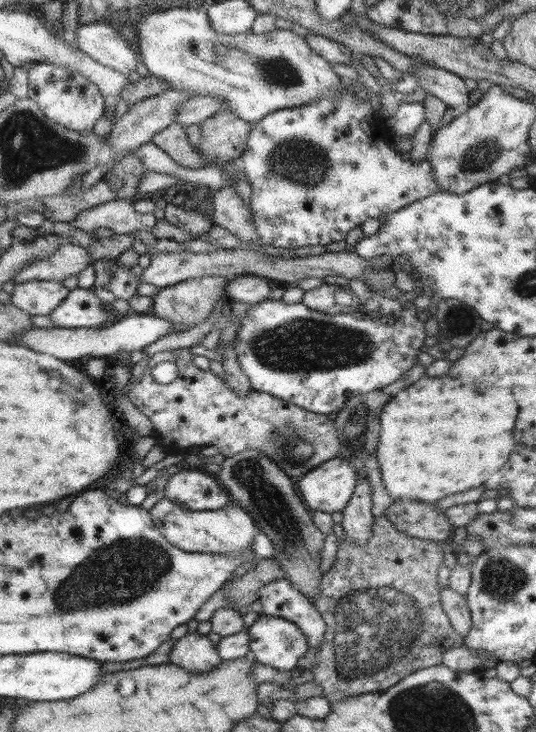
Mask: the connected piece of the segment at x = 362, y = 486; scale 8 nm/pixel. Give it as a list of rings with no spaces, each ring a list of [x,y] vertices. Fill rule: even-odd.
[[[368,478],[358,479],[354,494],[344,508],[342,528],[355,545],[363,545],[372,534],[374,516],[372,508],[372,485]]]

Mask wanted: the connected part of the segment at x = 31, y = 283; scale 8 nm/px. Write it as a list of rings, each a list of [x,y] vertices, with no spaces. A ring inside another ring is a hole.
[[[29,280],[16,284],[11,301],[12,305],[31,316],[48,316],[70,291],[62,281]]]

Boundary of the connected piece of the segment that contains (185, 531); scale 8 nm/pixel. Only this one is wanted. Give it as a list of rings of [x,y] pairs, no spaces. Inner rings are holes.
[[[163,498],[150,510],[154,525],[164,538],[184,552],[197,552],[206,554],[235,555],[249,549],[258,533],[258,528],[252,518],[238,504],[231,502],[224,508],[216,511],[197,511],[180,508],[171,500]]]

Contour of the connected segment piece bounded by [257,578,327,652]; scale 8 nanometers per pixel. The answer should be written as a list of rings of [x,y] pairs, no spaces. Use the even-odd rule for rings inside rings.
[[[288,579],[263,584],[257,592],[257,599],[262,605],[262,614],[292,621],[308,637],[310,652],[317,649],[327,627],[325,620]]]

